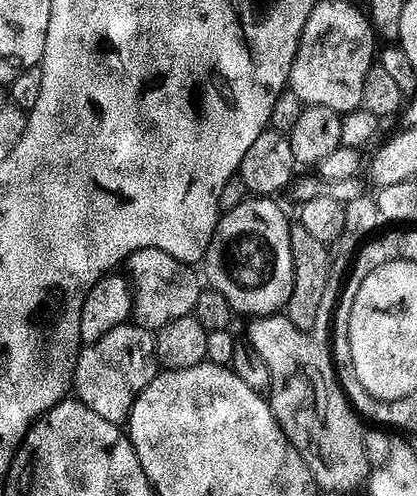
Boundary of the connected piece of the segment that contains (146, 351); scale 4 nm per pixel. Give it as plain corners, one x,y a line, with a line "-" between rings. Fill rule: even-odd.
127,321
116,329
104,333
100,341
85,344
79,350
74,366
73,394
92,413
100,413
104,421
125,424
130,418
130,410
140,397
140,393
153,380
160,370
158,357
154,353
155,332

